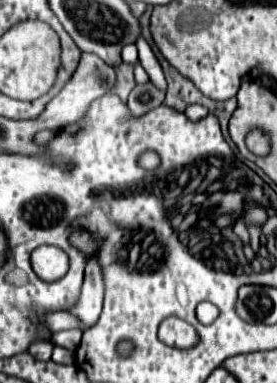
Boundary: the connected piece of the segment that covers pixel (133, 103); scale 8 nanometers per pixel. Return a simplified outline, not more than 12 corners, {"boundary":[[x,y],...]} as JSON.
{"boundary":[[137,84],[129,110],[141,116],[163,102],[153,84]]}

